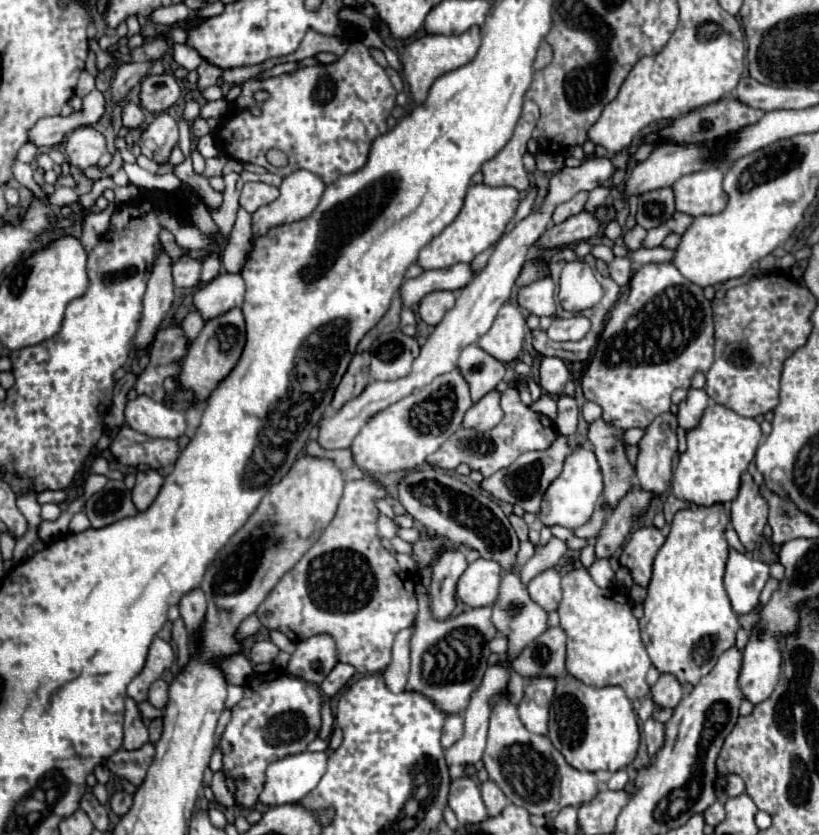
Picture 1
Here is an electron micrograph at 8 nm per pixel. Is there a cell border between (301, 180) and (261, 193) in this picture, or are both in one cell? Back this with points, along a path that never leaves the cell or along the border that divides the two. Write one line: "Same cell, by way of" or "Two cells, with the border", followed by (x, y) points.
Two cells, with the border (249, 216), (255, 210), (274, 202), (280, 194), (278, 187)

